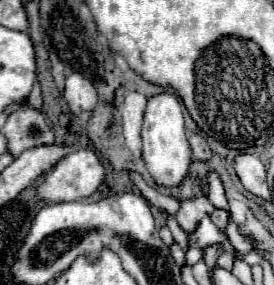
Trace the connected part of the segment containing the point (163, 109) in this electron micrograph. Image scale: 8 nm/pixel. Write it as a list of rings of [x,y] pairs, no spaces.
[[[161,93],[147,101],[141,137],[143,137],[143,161],[153,181],[161,187],[179,187],[187,177],[191,165],[191,147],[185,135],[181,103],[175,95]]]

